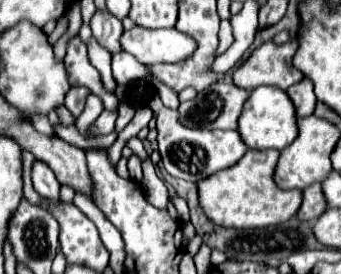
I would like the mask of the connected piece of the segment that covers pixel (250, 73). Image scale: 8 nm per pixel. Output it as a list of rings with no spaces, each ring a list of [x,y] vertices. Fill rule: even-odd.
[[[298,35],[288,43],[276,45],[272,41],[254,49],[248,61],[234,71],[234,83],[246,91],[260,85],[274,85],[288,89],[290,85],[304,79],[302,71],[292,67],[292,57],[298,49]]]

